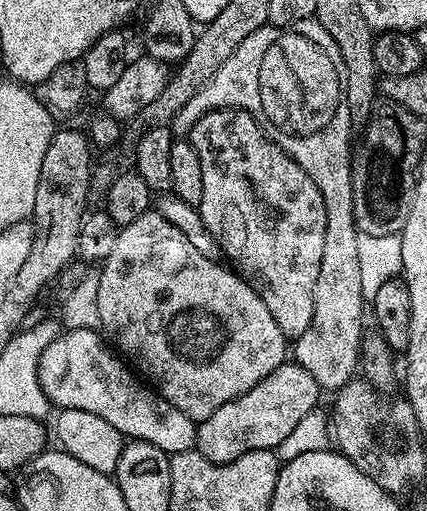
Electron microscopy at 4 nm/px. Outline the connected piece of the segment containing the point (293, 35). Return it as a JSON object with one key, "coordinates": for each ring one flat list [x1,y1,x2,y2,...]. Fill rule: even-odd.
{"coordinates":[[314,18,300,20,297,28,283,28,269,24,261,26,228,60,220,67,212,80,180,108,174,118,172,130,175,135,189,135,190,129,208,112,213,110,243,110,251,114,258,127,268,135,276,145,290,157,320,188,320,196,324,200,324,253,320,260,320,272,316,276,316,288,312,288,312,324,293,343,292,358,304,369,314,374,315,383,330,382,334,374,338,374,339,383,345,384,355,377,360,370,362,353,362,305,364,299,360,288,360,260,356,249,358,225,354,219,352,208,352,184,350,183,350,159,352,157,352,141,350,130,352,123,348,112,348,96,346,95,346,77,344,76,344,60,340,56,340,48,336,48,336,40,328,36,328,32]]}

